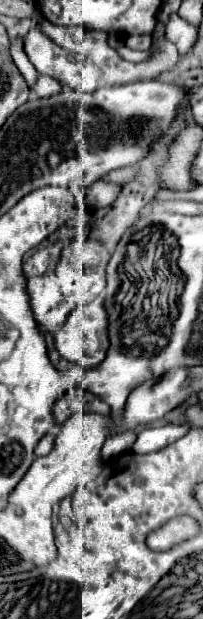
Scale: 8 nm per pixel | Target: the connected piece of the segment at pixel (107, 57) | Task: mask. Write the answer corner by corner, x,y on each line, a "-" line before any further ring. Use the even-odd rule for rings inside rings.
48,20
42,22
42,32
46,36
50,36
58,46
66,48
66,50
78,50
80,54
88,56
100,70
102,70
102,80
104,84
128,84
128,82
136,82
136,80
146,80
146,78
154,78
158,76
160,72
172,68
178,60
178,56
174,54
176,48
160,48
150,60
146,62
140,62
140,64
132,64
132,62
126,62
122,60
114,48
108,46
108,34
106,32
94,32
94,30
86,30
86,28
80,28
80,26
70,26
70,28
62,28
62,26
54,26
50,24

